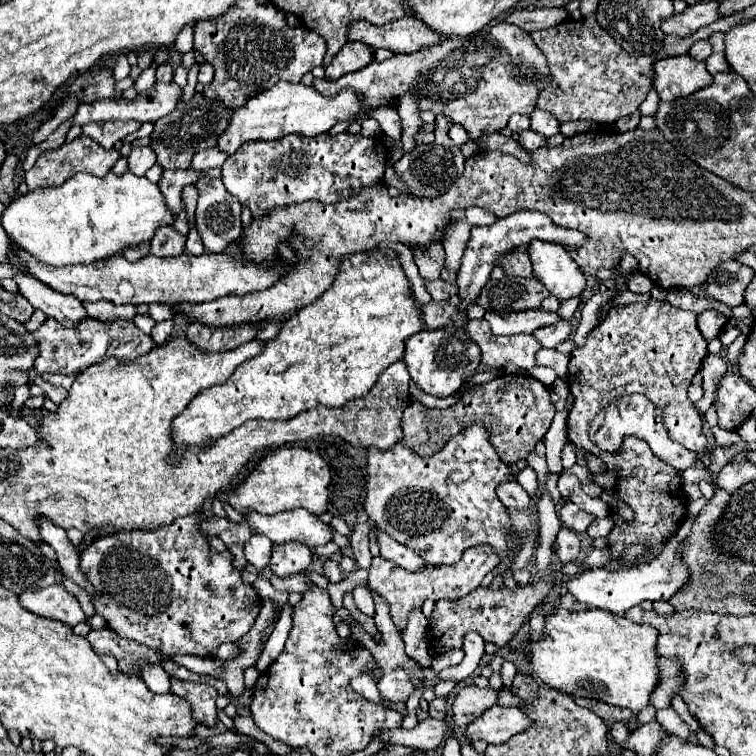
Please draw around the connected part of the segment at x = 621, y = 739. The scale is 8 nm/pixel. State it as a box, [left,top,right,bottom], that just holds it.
[608,722,630,744]

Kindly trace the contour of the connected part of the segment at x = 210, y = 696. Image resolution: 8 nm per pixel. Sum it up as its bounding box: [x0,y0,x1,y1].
[170,678,218,726]

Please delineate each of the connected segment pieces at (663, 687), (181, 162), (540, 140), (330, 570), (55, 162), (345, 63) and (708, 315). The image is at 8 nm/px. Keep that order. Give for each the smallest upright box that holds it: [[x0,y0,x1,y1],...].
[[650,658,684,708],[150,94,232,170],[520,130,546,152],[322,560,342,582],[26,136,120,190],[326,42,374,80],[698,310,728,340]]

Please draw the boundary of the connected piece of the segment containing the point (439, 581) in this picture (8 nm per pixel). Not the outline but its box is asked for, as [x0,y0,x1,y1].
[367,544,500,630]

